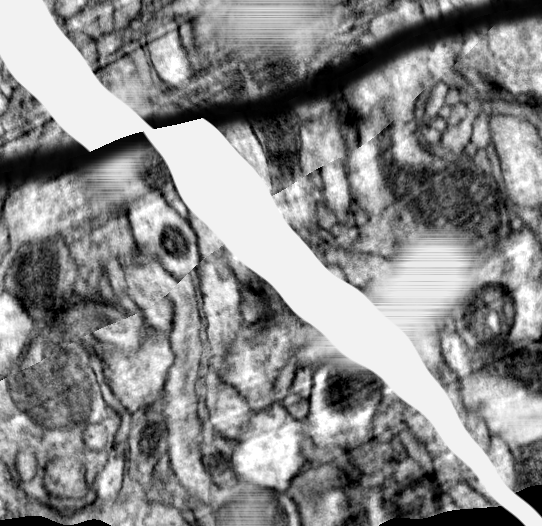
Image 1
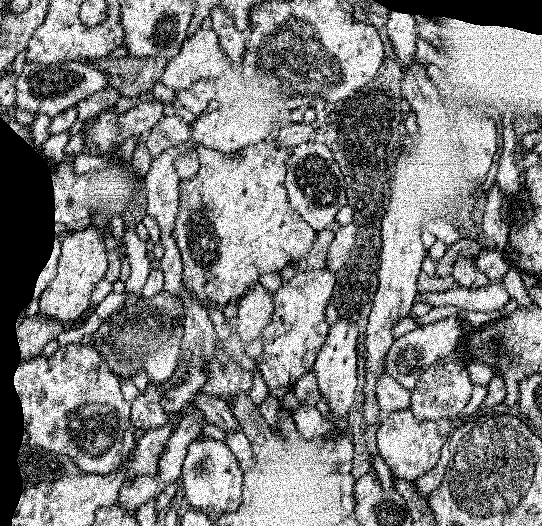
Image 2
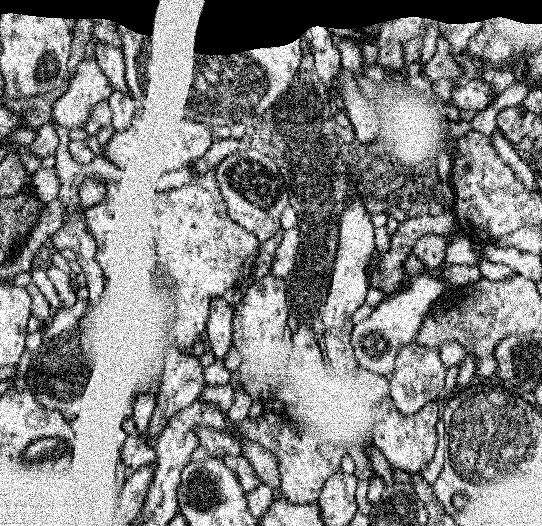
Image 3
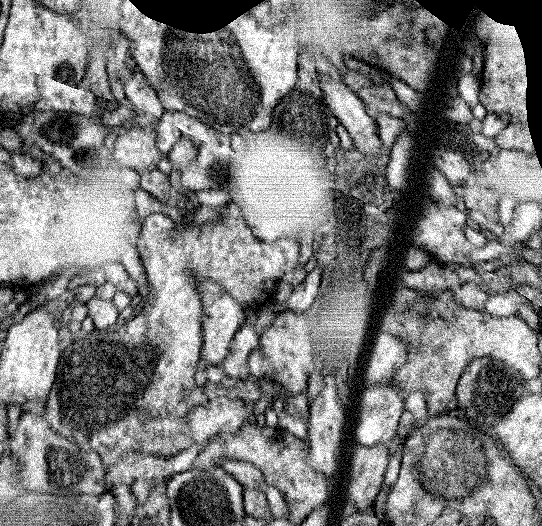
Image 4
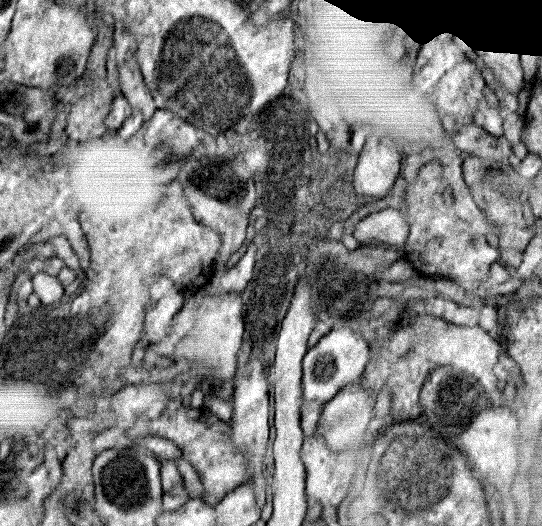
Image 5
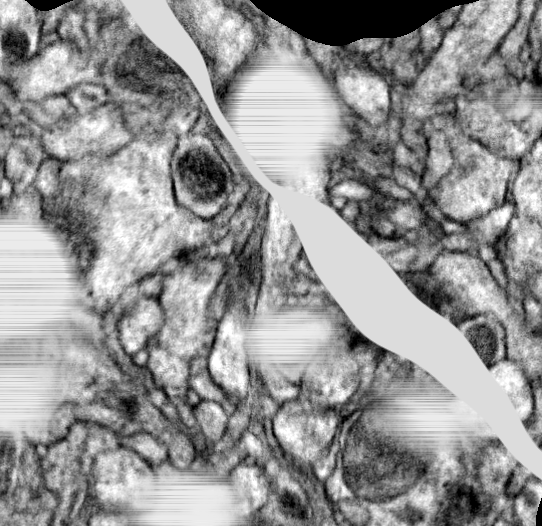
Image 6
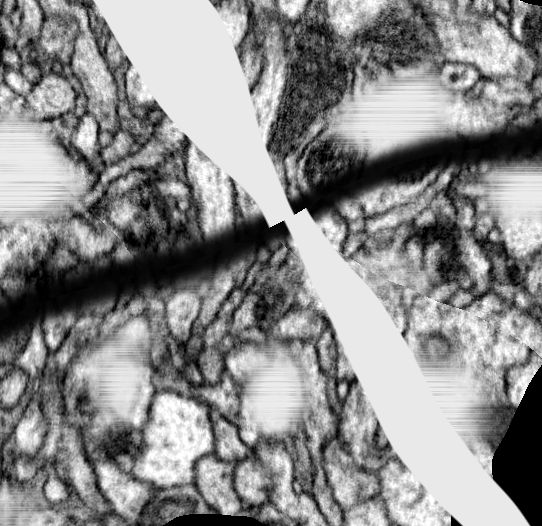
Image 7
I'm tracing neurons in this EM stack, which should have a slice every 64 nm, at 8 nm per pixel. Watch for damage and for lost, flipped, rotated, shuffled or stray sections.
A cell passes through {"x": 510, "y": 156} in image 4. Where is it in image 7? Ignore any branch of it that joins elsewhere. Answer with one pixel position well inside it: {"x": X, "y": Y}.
{"x": 55, "y": 95}

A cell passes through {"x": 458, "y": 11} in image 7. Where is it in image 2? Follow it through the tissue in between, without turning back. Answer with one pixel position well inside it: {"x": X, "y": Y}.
{"x": 200, "y": 60}

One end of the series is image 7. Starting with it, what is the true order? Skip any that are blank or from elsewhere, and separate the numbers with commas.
7, 6, 2, 3, 1, 5, 4

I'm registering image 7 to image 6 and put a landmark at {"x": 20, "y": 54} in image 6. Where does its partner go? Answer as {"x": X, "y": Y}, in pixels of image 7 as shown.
{"x": 528, "y": 40}

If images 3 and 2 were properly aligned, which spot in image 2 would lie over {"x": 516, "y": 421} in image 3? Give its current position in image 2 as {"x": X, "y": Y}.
{"x": 523, "y": 458}

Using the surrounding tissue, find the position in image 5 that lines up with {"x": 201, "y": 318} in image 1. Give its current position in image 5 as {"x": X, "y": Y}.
{"x": 273, "y": 416}

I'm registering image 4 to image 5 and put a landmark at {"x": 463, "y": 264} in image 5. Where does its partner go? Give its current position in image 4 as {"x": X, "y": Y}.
{"x": 433, "y": 228}

